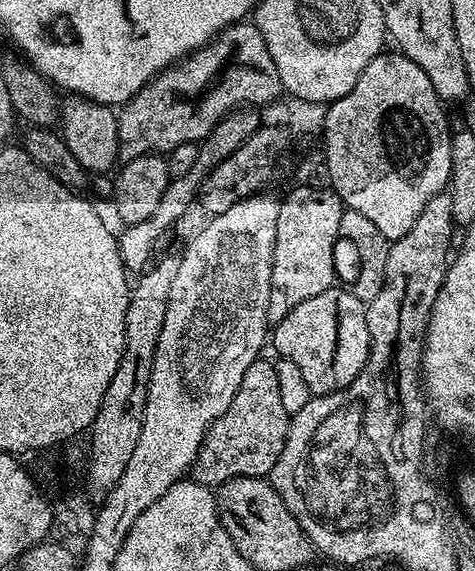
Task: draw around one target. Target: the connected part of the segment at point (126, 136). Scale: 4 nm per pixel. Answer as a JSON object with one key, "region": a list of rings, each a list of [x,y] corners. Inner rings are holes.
{"region":[[[236,23],[219,32],[209,44],[202,49],[184,57],[182,61],[156,75],[151,82],[137,95],[133,95],[127,104],[118,110],[117,135],[119,136],[119,161],[132,161],[143,157],[146,153],[166,154],[181,143],[202,142],[199,133],[183,133],[183,117],[175,121],[175,97],[179,93],[199,93],[199,89],[207,89],[211,85],[211,77],[215,77],[215,69],[223,65],[223,57],[231,53],[231,45],[243,45],[243,37],[247,37],[247,65],[255,65],[255,69],[271,69],[273,59],[269,55],[269,47],[265,47],[265,39],[261,31],[253,23]]]}

